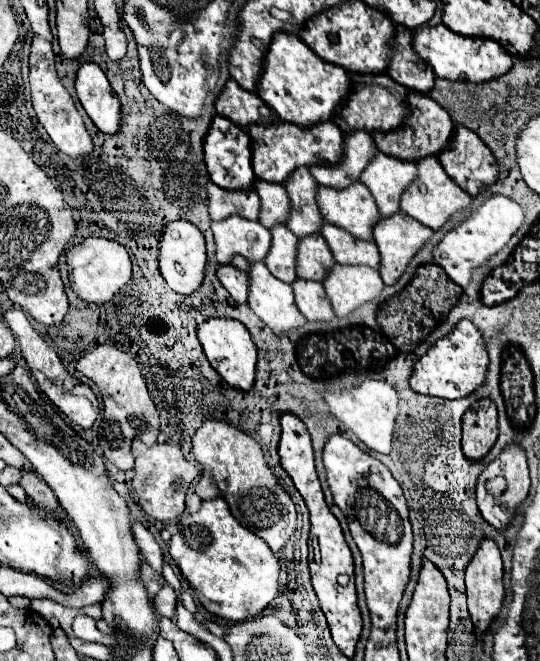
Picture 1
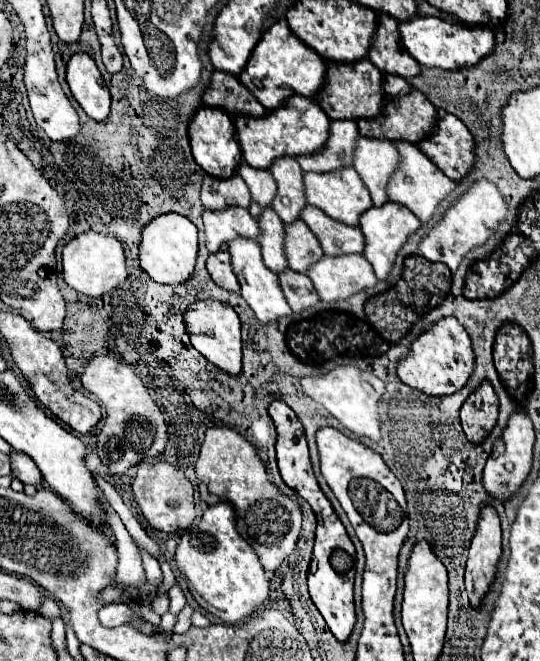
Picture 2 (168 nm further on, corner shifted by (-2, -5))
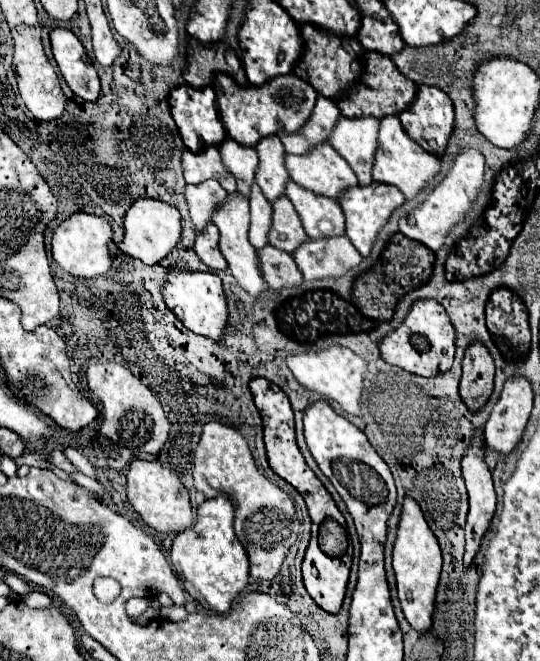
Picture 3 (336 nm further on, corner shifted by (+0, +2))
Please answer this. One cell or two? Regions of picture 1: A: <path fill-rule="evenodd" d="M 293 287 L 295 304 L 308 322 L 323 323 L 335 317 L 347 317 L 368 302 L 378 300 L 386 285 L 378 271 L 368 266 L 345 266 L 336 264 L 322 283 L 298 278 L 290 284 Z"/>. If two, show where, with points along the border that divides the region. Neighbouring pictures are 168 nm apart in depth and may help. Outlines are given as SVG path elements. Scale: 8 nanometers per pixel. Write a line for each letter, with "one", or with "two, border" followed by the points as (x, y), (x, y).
A: two, border (322, 283), (324, 292), (336, 316)

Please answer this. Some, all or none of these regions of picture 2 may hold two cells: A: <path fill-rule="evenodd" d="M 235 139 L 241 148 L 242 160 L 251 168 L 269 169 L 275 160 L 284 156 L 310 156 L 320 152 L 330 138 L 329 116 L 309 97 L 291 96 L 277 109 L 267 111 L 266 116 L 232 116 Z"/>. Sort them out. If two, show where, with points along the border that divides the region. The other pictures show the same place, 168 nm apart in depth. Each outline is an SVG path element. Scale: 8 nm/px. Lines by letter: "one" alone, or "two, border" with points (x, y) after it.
A: one

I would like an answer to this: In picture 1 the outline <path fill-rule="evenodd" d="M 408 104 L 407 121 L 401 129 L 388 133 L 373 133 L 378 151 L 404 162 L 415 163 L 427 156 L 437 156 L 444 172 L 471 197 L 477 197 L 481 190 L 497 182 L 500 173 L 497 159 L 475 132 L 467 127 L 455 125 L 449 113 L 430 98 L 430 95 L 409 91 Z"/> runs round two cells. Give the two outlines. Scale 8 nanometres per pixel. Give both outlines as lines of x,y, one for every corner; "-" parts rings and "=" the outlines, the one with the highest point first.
409,91
408,95
409,113
407,121
401,129
388,133
373,133
373,140
378,151
384,152
385,155
394,156
404,162
415,162
427,156
438,156
445,149
448,149
456,125
449,116
449,113
439,106
430,95
418,94
415,91
=
456,125
455,134
449,142
448,149
441,152
441,155
438,155
437,158
439,158
444,172
471,197
480,195
481,190
495,184
499,177
500,169
497,165
497,159
491,153
489,147
475,135
475,132
461,125

